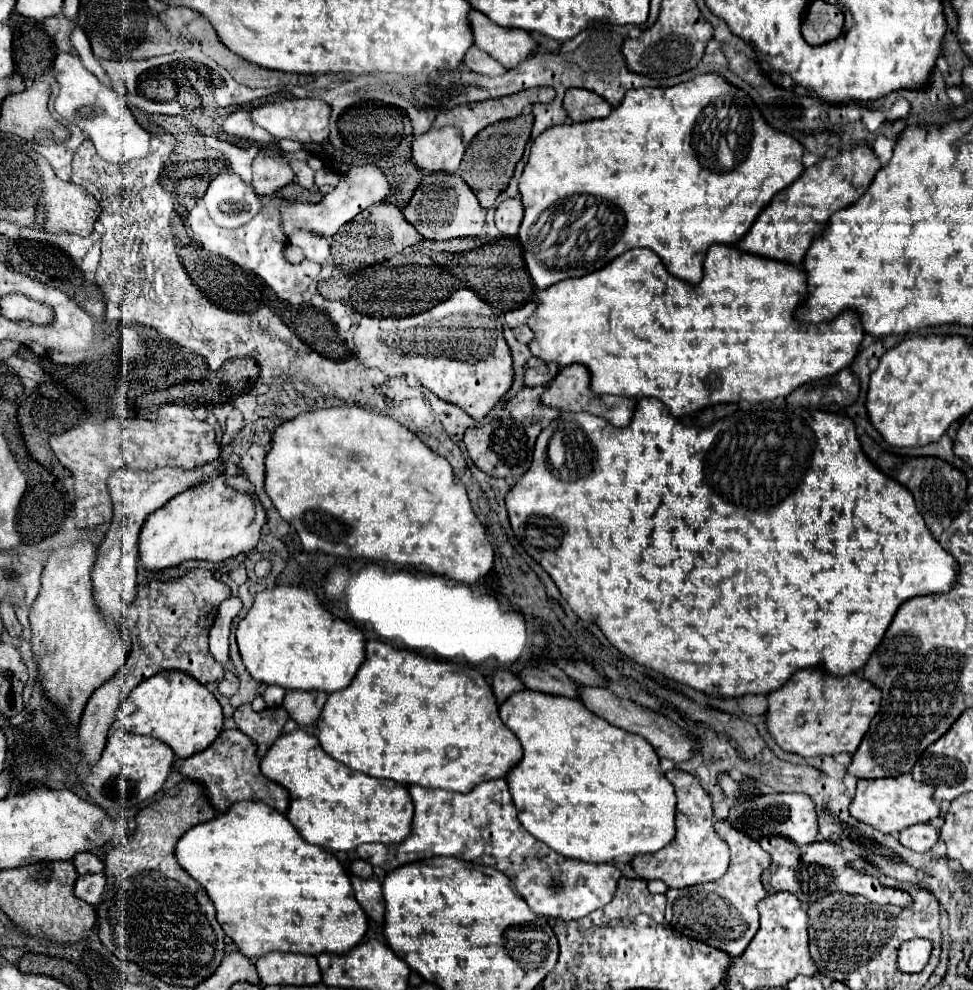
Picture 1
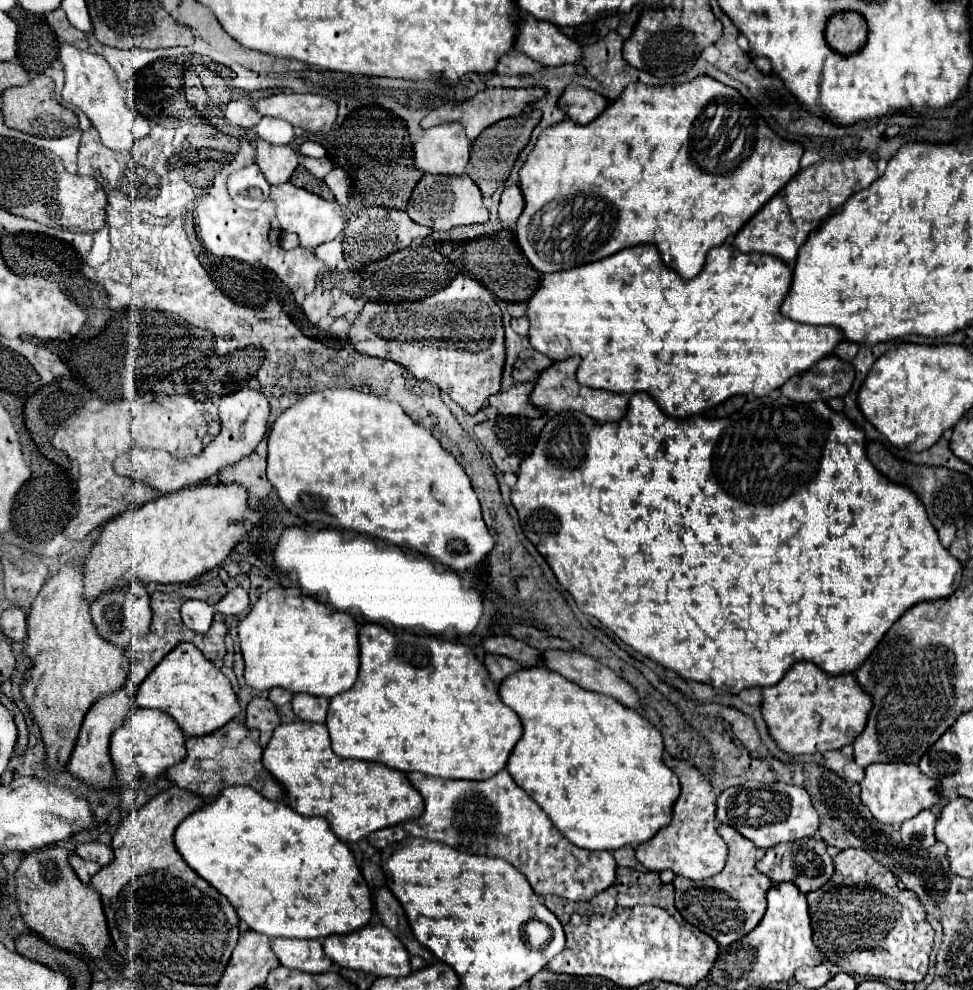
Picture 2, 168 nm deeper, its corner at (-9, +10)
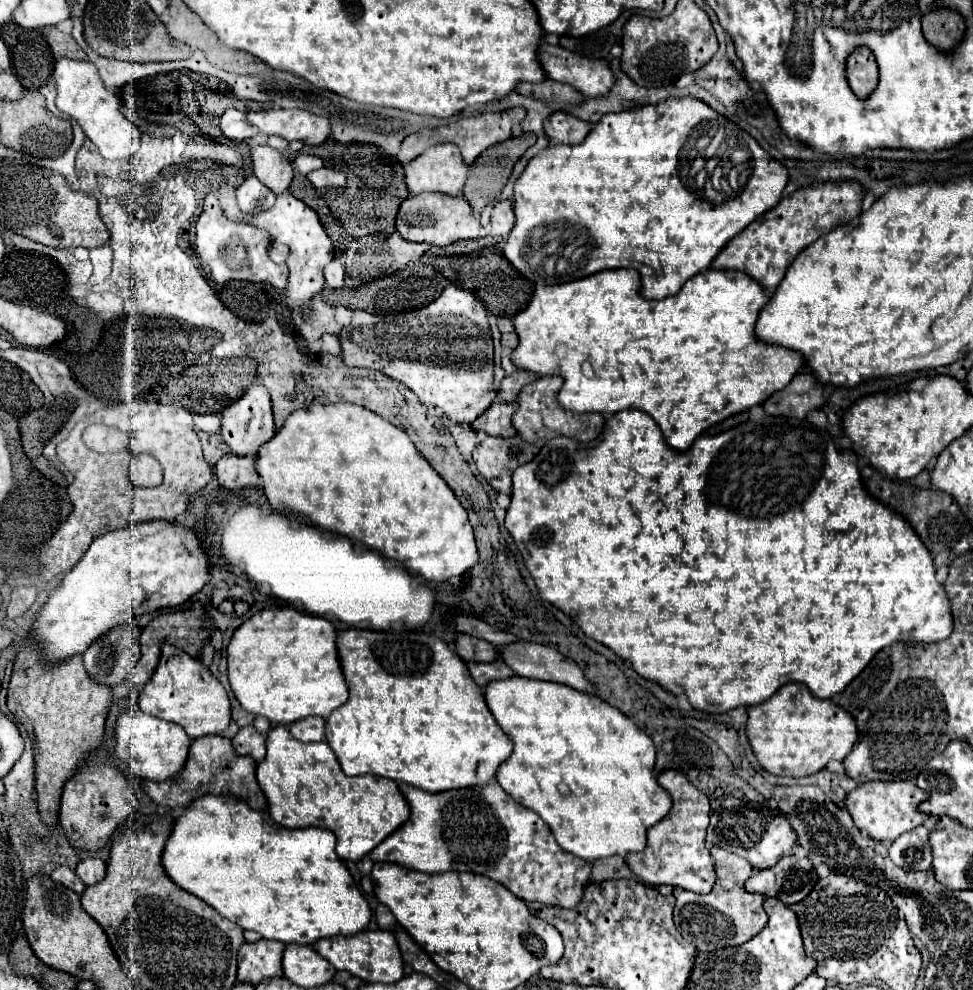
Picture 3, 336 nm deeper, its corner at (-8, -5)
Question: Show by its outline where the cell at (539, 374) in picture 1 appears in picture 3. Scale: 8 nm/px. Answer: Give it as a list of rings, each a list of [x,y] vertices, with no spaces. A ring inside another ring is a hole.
[[[516,370],[514,374],[506,376],[502,380],[502,386],[500,386],[500,400],[504,400],[504,402],[516,402],[520,390],[526,384],[534,382],[536,378],[540,378],[540,376],[534,374],[534,372],[528,372],[528,370]]]

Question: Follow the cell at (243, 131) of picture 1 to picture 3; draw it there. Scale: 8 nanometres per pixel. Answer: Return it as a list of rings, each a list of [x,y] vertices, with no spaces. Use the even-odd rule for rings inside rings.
[[[226,110],[220,118],[220,128],[226,138],[230,140],[246,140],[258,134],[258,128],[248,124],[246,112],[242,110]]]

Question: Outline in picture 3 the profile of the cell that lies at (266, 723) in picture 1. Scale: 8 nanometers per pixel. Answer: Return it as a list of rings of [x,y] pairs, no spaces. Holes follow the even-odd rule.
[[[244,726],[240,732],[232,738],[232,744],[236,752],[252,756],[256,762],[264,760],[266,756],[266,734],[258,732],[254,726]]]

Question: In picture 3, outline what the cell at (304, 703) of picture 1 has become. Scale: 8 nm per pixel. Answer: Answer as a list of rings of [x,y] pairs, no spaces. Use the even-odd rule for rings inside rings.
[[[306,716],[304,720],[298,720],[296,724],[290,726],[290,732],[296,740],[302,742],[320,742],[324,740],[324,728],[326,720],[320,716]]]

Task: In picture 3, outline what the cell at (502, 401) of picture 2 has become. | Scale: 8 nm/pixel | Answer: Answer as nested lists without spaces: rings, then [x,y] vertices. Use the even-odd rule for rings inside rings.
[[[494,402],[488,412],[484,412],[480,418],[474,420],[474,430],[482,430],[490,436],[508,438],[516,434],[516,428],[512,424],[512,416],[516,412],[516,402]]]

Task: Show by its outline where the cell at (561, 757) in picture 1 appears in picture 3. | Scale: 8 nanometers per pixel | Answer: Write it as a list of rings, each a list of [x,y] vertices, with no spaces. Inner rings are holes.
[[[512,676],[508,680],[494,680],[486,686],[486,704],[488,708],[492,708],[492,714],[496,718],[496,722],[502,726],[502,730],[512,736],[514,740],[514,752],[510,754],[510,758],[498,768],[496,772],[496,780],[498,784],[518,802],[524,804],[526,808],[534,810],[552,830],[556,842],[566,850],[572,852],[576,856],[580,856],[582,860],[600,860],[600,858],[608,858],[608,856],[628,856],[630,852],[642,852],[646,848],[646,832],[650,826],[654,826],[656,822],[660,822],[672,808],[672,798],[668,794],[668,790],[664,790],[656,776],[654,776],[654,764],[656,764],[656,746],[652,744],[652,738],[638,728],[628,716],[620,714],[614,706],[610,706],[608,702],[604,702],[602,698],[594,696],[594,694],[584,694],[578,690],[572,690],[564,684],[556,684],[556,682],[540,682],[540,680],[530,680],[530,678],[520,678],[520,676]]]

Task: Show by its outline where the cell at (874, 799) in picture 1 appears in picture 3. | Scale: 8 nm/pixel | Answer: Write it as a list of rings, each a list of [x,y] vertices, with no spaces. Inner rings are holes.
[[[868,782],[860,784],[854,792],[846,796],[846,808],[854,818],[854,824],[864,830],[874,840],[894,842],[900,834],[924,824],[928,814],[918,810],[918,804],[928,798],[926,792],[920,792],[914,782]]]

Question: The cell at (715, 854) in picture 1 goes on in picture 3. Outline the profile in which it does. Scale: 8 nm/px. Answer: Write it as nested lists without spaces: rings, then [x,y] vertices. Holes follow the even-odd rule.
[[[666,770],[658,776],[658,782],[662,788],[670,792],[674,800],[672,810],[668,812],[664,820],[660,820],[648,830],[646,850],[628,854],[626,864],[636,876],[642,878],[642,882],[650,886],[670,884],[670,886],[680,886],[696,894],[706,894],[712,890],[712,884],[716,882],[716,870],[712,864],[712,856],[704,842],[708,820],[710,820],[710,802],[704,796],[704,792],[692,786],[682,772]]]

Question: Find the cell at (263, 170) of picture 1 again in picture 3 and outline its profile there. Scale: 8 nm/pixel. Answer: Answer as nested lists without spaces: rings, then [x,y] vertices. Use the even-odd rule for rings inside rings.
[[[258,146],[252,150],[254,176],[266,184],[276,196],[284,194],[292,182],[292,166],[286,156],[270,146]]]

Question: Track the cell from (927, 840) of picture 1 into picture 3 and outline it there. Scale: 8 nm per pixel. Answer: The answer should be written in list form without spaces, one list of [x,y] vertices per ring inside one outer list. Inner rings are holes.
[[[918,826],[902,834],[890,848],[890,858],[898,866],[908,866],[912,870],[928,870],[932,866],[932,852],[928,842],[930,830]]]

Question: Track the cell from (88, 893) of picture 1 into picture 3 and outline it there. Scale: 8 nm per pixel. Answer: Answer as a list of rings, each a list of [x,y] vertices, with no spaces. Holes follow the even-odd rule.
[[[60,866],[60,868],[56,868],[54,872],[52,872],[52,878],[56,880],[56,882],[60,882],[60,884],[64,884],[64,886],[68,886],[70,890],[74,890],[76,894],[82,894],[84,892],[84,882],[76,876],[76,872],[74,870],[70,870],[68,866]]]

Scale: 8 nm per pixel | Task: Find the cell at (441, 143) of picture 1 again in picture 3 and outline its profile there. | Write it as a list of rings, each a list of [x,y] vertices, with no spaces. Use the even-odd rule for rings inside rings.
[[[436,144],[406,164],[408,190],[412,194],[442,192],[448,196],[460,196],[466,172],[468,166],[464,164],[456,144]]]

